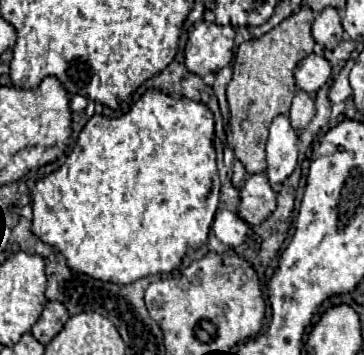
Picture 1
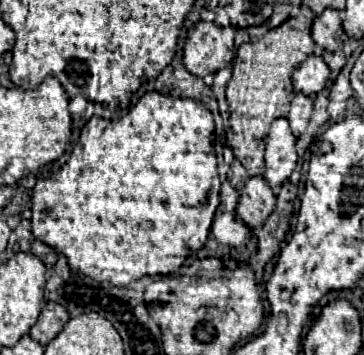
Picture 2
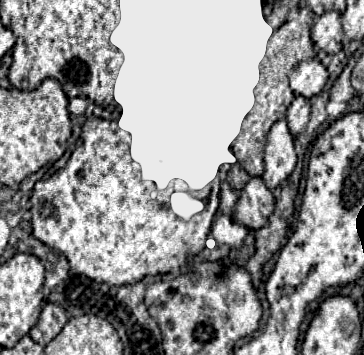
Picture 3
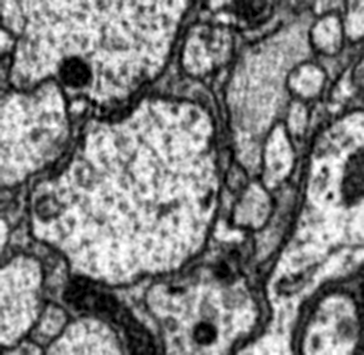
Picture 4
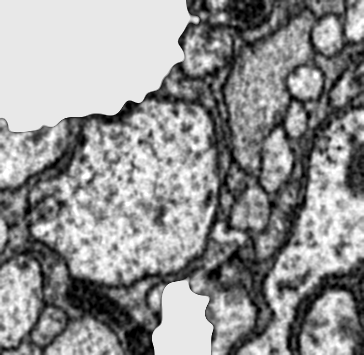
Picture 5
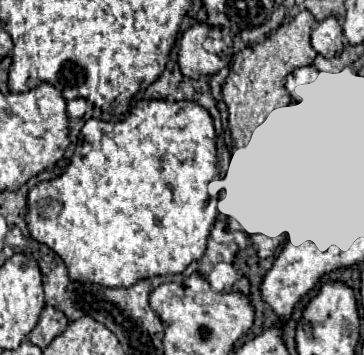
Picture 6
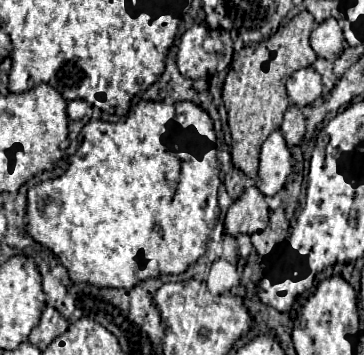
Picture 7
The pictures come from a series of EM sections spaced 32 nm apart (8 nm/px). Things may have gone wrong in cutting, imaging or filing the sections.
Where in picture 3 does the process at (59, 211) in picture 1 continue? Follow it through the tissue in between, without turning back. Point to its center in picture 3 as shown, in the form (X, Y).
(140, 192)

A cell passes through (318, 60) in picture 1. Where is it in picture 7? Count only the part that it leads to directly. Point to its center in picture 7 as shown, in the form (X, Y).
(305, 87)

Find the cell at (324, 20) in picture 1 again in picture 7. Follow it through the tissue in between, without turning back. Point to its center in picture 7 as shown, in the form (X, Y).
(329, 41)

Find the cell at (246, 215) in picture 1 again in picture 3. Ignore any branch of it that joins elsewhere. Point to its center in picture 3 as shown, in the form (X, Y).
(256, 204)

